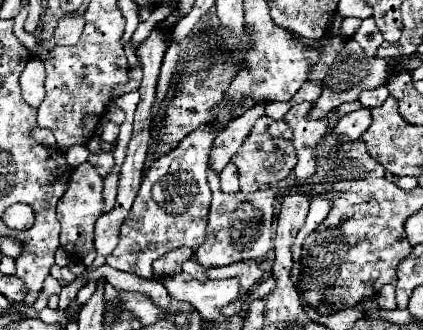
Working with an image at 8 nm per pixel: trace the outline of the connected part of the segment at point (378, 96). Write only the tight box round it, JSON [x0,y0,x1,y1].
[359,85,389,109]

